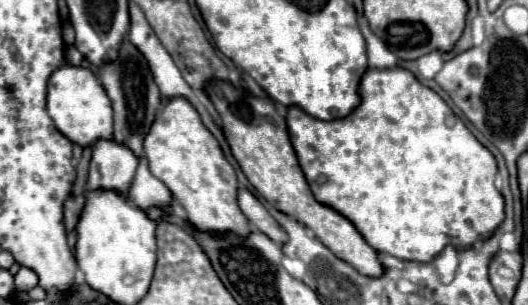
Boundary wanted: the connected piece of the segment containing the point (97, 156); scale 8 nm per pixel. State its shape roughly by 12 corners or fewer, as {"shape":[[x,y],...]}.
{"shape":[[117,141],[93,145],[87,189],[127,195],[137,157]]}

